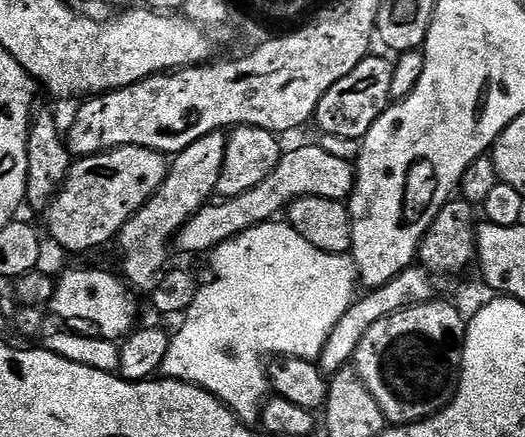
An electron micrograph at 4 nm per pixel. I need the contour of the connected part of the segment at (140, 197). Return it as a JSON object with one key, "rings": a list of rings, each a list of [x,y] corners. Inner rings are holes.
{"rings":[[[120,146],[114,150],[104,150],[102,154],[90,154],[88,158],[77,158],[69,175],[65,177],[52,202],[49,203],[45,222],[49,225],[49,234],[65,250],[73,254],[81,254],[84,250],[93,250],[104,242],[109,242],[120,235],[121,230],[147,204],[151,195],[156,194],[157,189],[163,184],[163,180],[169,175],[170,163],[166,155],[158,150],[148,150],[138,146]]]}

